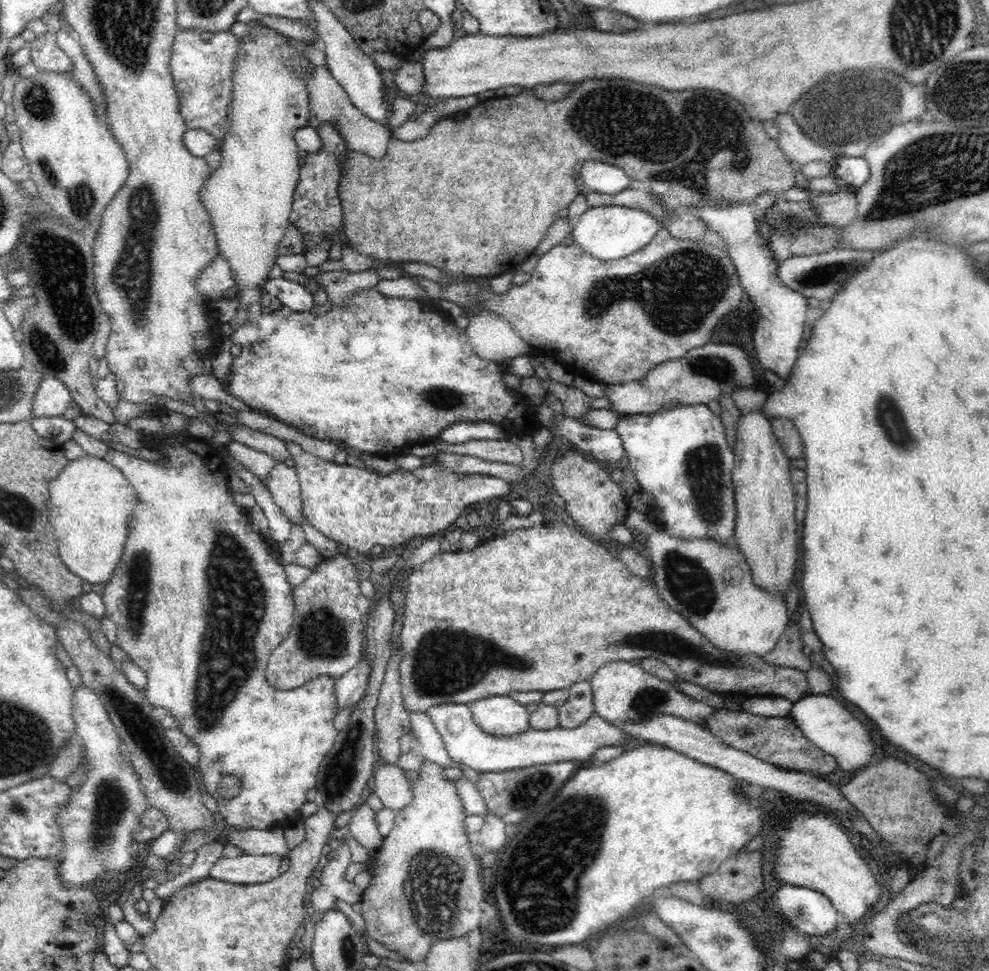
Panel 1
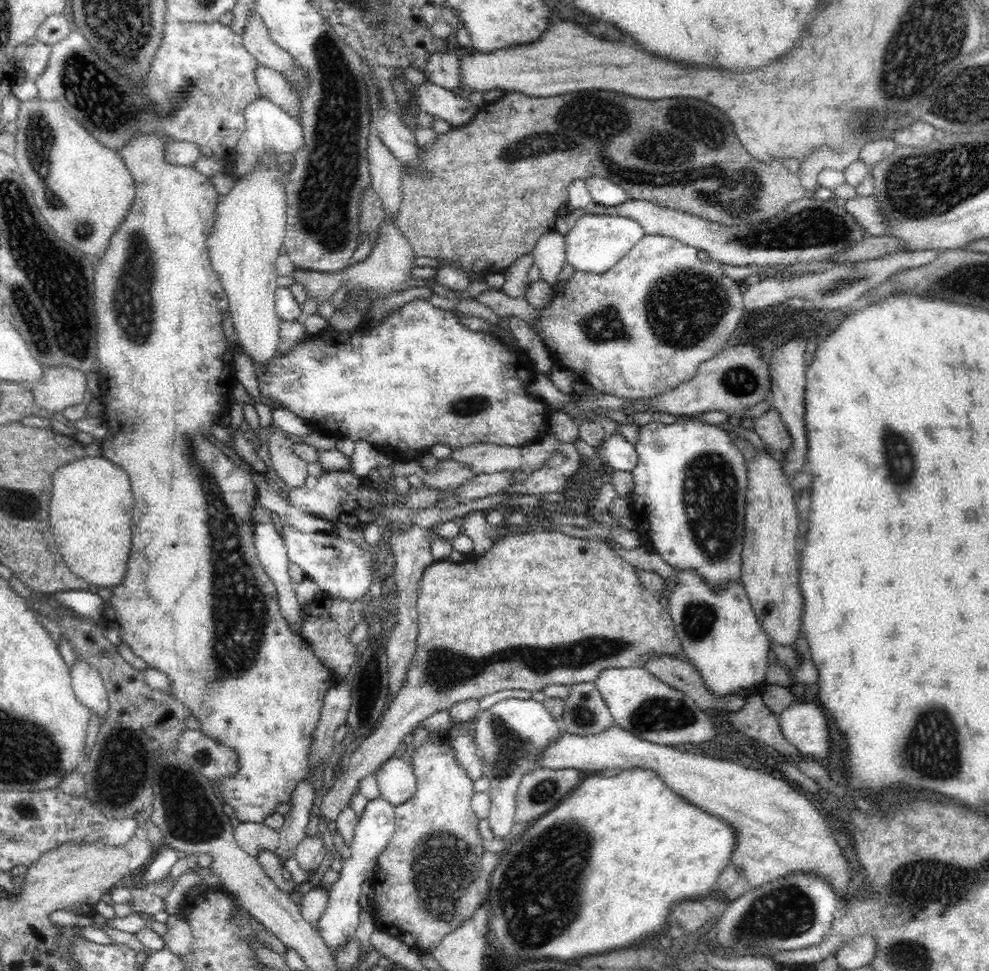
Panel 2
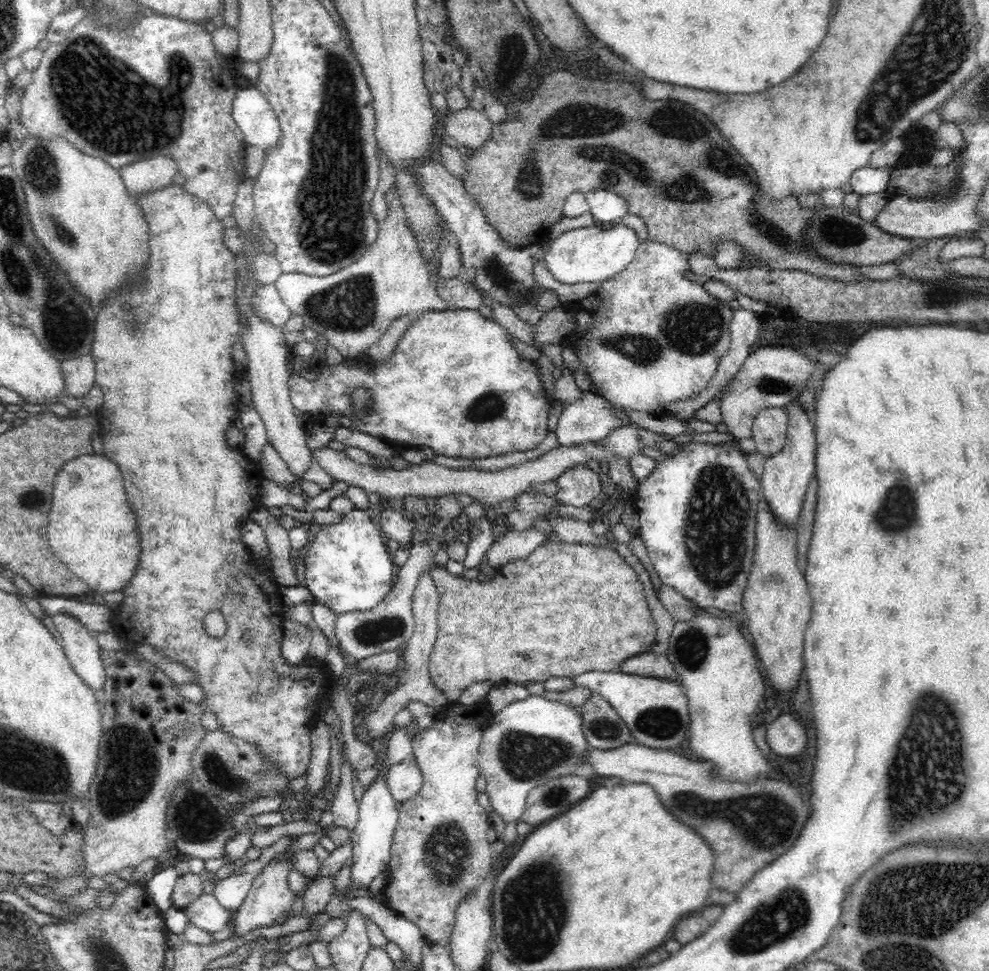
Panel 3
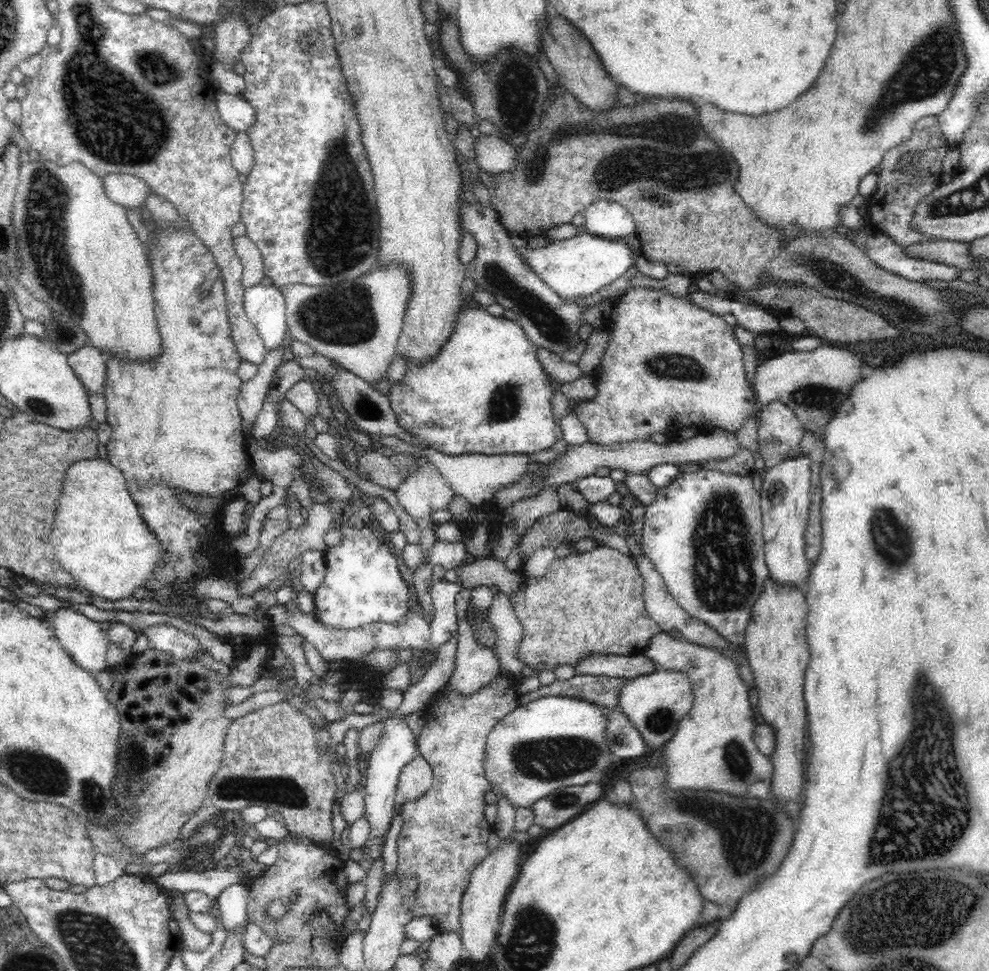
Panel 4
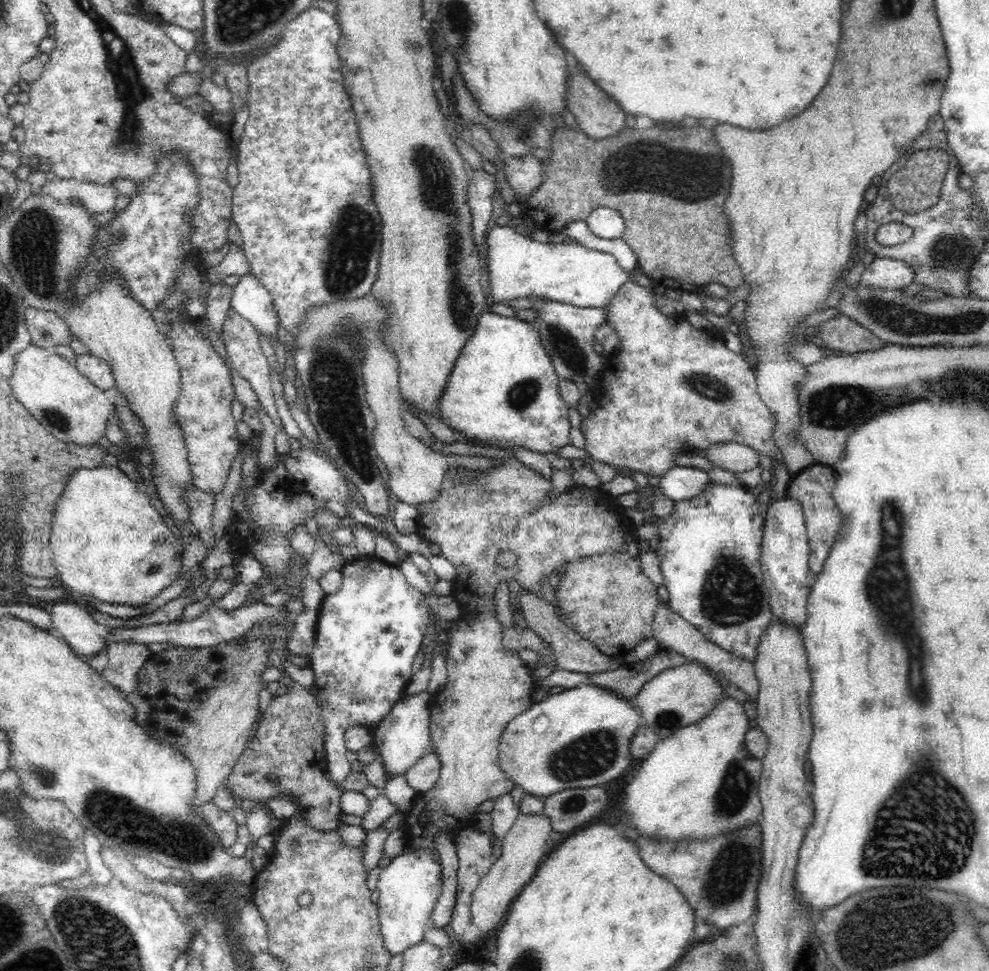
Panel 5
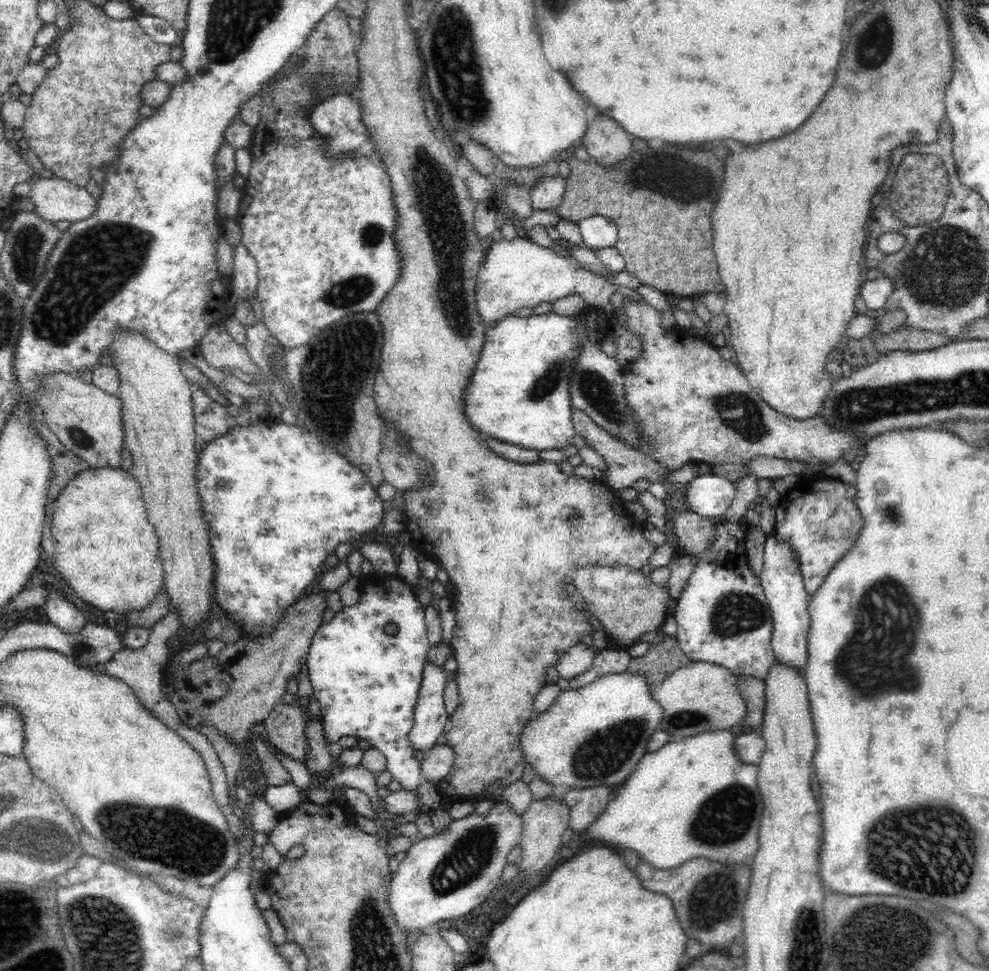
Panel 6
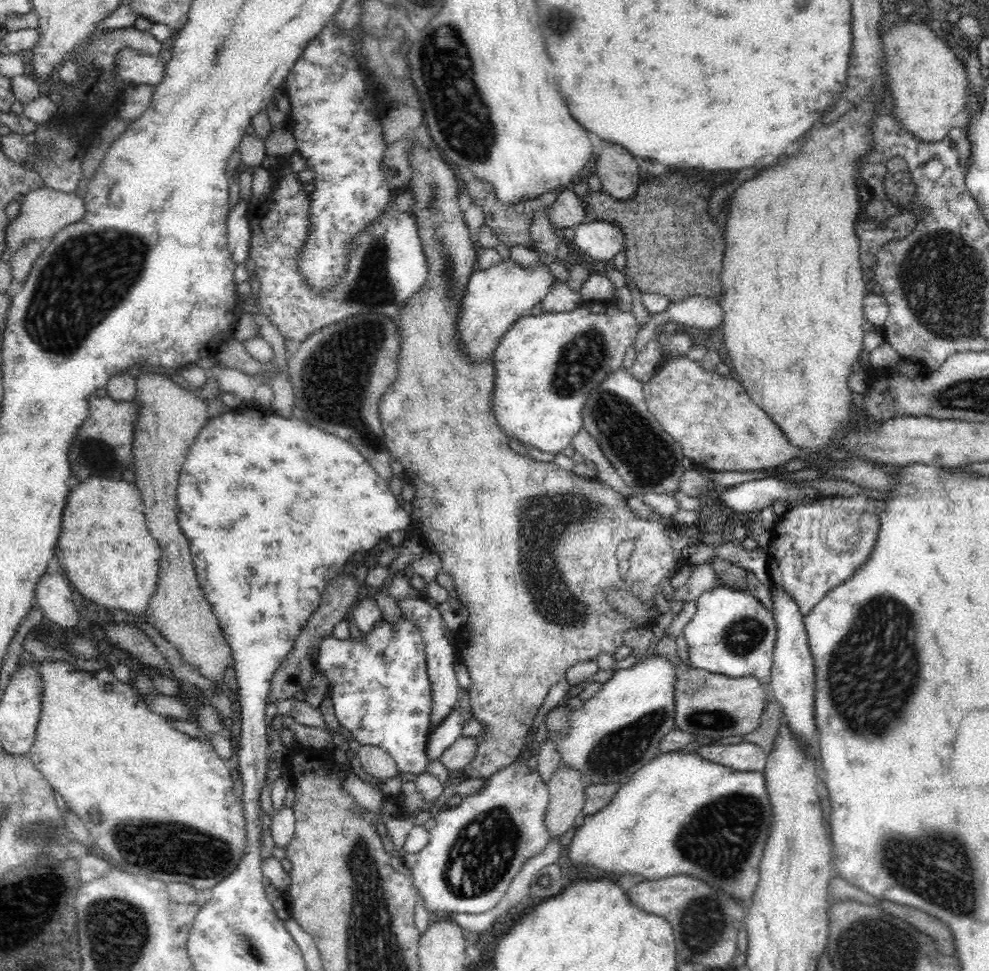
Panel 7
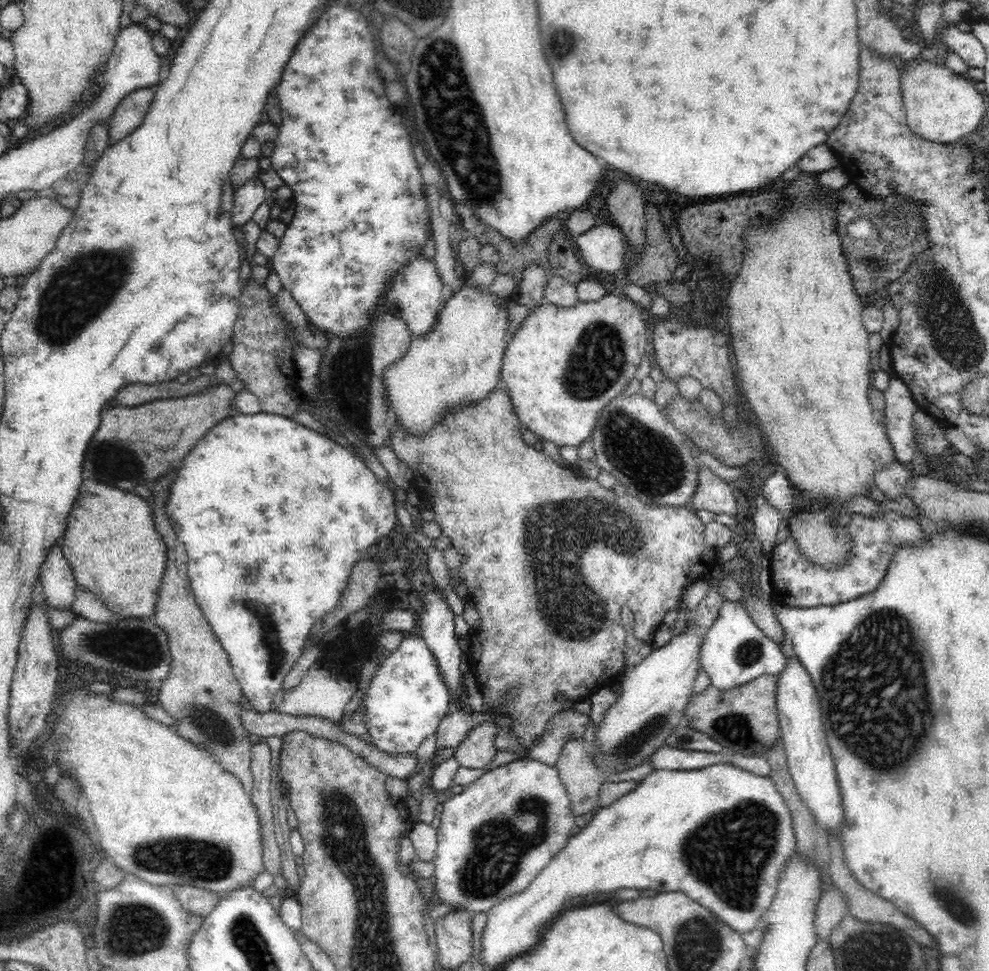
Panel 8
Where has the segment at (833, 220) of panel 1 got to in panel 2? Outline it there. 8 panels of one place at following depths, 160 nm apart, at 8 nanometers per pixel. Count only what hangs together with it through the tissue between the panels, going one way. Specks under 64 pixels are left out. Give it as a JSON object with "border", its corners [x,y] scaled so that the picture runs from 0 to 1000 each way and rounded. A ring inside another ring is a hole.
{"border":[[[868,202],[857,205],[853,213],[879,243],[895,242],[897,232],[894,231],[893,223],[889,222],[889,208],[884,202]]]}

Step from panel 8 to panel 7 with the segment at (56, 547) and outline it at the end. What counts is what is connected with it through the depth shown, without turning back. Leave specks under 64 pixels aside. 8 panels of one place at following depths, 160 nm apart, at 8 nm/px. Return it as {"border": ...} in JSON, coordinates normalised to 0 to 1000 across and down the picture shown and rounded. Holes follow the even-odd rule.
{"border":[[[64,585],[47,589],[38,598],[35,616],[47,637],[63,647],[73,647],[80,639],[79,628],[73,619],[71,599]]]}

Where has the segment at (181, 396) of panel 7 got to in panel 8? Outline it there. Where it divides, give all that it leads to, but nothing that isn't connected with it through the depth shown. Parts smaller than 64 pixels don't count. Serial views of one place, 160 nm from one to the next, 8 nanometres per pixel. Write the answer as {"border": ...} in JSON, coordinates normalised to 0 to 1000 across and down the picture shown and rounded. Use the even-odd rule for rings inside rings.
{"border":[[[176,488],[168,490],[172,496],[164,494],[168,496],[166,501],[160,501],[164,496],[152,498],[152,503],[158,507],[158,513],[154,517],[158,519],[156,538],[171,568],[154,636],[162,648],[168,650],[172,670],[172,690],[168,698],[157,705],[154,719],[156,725],[166,729],[176,739],[176,746],[172,750],[180,758],[212,775],[214,782],[222,786],[226,793],[241,801],[247,815],[253,819],[257,814],[254,779],[257,766],[253,762],[255,756],[248,751],[244,740],[247,715],[236,693],[231,673],[197,619],[188,585],[187,562],[179,555],[173,538],[166,529],[166,517],[175,490]]]}

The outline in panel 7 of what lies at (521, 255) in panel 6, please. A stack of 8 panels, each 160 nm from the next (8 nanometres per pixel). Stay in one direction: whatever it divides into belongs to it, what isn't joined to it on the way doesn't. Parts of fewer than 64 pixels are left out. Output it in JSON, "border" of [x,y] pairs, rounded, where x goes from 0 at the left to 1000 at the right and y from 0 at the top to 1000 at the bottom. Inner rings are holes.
{"border":[[[508,269],[491,278],[480,278],[473,288],[472,297],[464,317],[464,330],[460,333],[462,356],[468,363],[473,376],[497,374],[507,348],[527,326],[535,323],[537,318],[550,308],[557,292],[564,290],[552,273],[541,277],[530,277],[520,269]]]}

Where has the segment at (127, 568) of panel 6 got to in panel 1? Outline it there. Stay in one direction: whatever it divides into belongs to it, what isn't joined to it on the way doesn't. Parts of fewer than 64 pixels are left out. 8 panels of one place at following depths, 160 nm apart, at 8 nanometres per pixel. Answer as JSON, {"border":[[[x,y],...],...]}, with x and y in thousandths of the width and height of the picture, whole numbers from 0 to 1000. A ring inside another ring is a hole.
{"border":[[[87,468],[71,474],[50,497],[53,529],[50,529],[59,559],[60,570],[71,589],[78,591],[84,599],[103,601],[115,591],[125,571],[127,552],[134,523],[138,521],[135,502],[125,487],[104,472]]]}

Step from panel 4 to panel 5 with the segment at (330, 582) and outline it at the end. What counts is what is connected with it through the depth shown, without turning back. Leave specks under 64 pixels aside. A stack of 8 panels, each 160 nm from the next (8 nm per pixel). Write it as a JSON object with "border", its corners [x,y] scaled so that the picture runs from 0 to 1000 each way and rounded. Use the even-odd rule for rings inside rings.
{"border":[[[364,575],[352,578],[345,587],[347,593],[343,609],[328,615],[323,626],[320,659],[311,676],[311,685],[317,694],[315,708],[322,715],[324,745],[328,747],[328,773],[334,802],[346,814],[355,790],[350,782],[350,761],[348,756],[354,749],[379,750],[393,738],[394,732],[404,723],[410,709],[417,698],[417,683],[424,671],[432,649],[433,623],[429,613],[413,601],[411,594],[400,582],[390,581],[378,575]]]}

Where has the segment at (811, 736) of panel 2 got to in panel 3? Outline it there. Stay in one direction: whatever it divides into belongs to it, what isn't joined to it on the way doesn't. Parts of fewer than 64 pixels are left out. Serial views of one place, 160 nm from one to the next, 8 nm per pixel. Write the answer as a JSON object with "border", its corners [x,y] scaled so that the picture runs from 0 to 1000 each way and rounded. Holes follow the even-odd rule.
{"border":[[[791,733],[779,746],[775,747],[774,764],[779,777],[803,779],[809,777],[815,768],[815,752],[805,735]]]}

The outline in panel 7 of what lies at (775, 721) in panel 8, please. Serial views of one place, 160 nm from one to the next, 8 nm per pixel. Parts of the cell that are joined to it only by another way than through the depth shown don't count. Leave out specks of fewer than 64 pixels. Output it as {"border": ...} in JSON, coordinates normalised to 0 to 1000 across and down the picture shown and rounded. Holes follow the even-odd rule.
{"border":[[[708,689],[686,695],[683,704],[683,747],[716,762],[740,763],[766,752],[779,714],[763,696],[736,698]]]}

